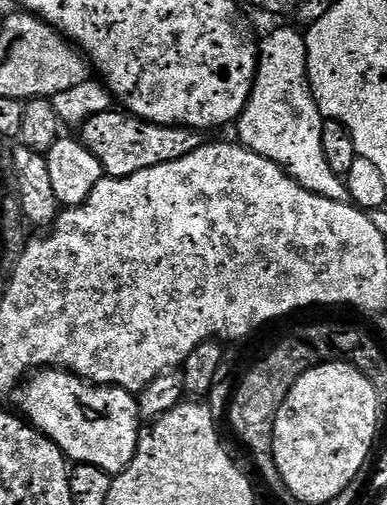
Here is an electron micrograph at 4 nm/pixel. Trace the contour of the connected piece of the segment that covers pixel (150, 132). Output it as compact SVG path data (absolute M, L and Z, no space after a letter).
M109 109L96 113L80 127L80 141L100 161L103 172L109 178L123 179L132 177L132 173L140 173L140 169L152 169L156 165L164 165L168 161L180 161L180 157L188 157L204 142L203 132L192 127L169 127L159 123L149 123L131 115L122 109Z

